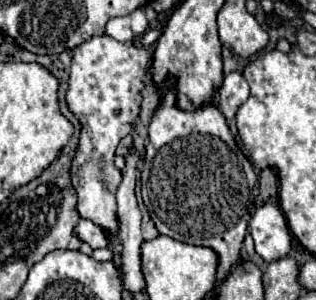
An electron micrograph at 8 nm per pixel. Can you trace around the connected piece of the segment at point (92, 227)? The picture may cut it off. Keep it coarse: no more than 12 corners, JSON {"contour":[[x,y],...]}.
{"contour":[[79,220],[75,232],[93,250],[111,244],[109,232]]}

